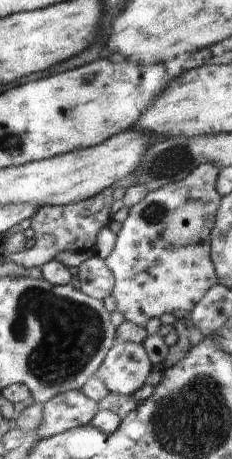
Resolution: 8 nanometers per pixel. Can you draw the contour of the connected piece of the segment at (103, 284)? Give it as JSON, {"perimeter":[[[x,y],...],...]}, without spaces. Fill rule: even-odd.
{"perimeter":[[[96,255],[78,267],[80,290],[93,299],[104,300],[113,293],[114,279],[104,260]]]}

